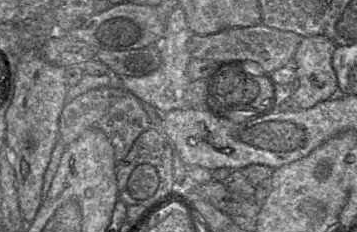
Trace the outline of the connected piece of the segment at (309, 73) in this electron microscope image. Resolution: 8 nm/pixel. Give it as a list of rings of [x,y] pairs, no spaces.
[[[324,36],[302,37],[293,57],[293,75],[290,83],[290,97],[299,109],[308,109],[319,102],[330,99],[337,89],[337,79],[331,59],[336,45]]]

